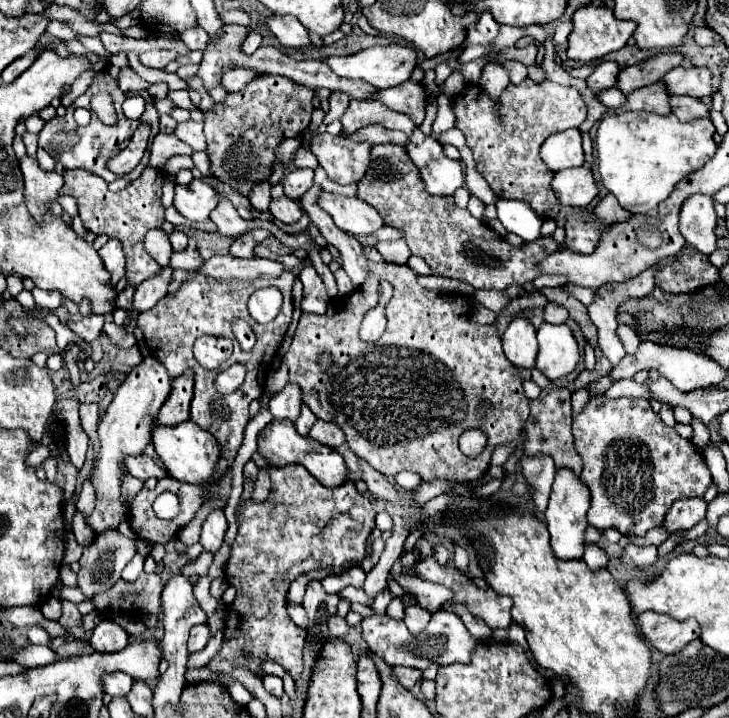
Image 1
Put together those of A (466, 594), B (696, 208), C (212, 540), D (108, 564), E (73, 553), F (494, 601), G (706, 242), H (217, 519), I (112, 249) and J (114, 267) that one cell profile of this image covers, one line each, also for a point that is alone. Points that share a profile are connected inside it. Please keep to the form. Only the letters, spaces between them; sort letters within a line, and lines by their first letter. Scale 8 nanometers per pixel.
A F
B G
C H
D
E
I J

